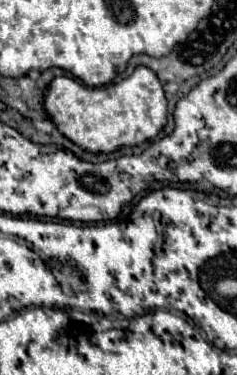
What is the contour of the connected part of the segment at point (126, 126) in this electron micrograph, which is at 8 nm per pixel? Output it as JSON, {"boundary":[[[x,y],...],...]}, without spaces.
{"boundary":[[[145,65],[109,87],[85,87],[73,77],[55,77],[45,95],[45,109],[57,129],[93,153],[111,153],[123,145],[141,145],[161,133],[167,123],[167,99],[157,73]]]}

